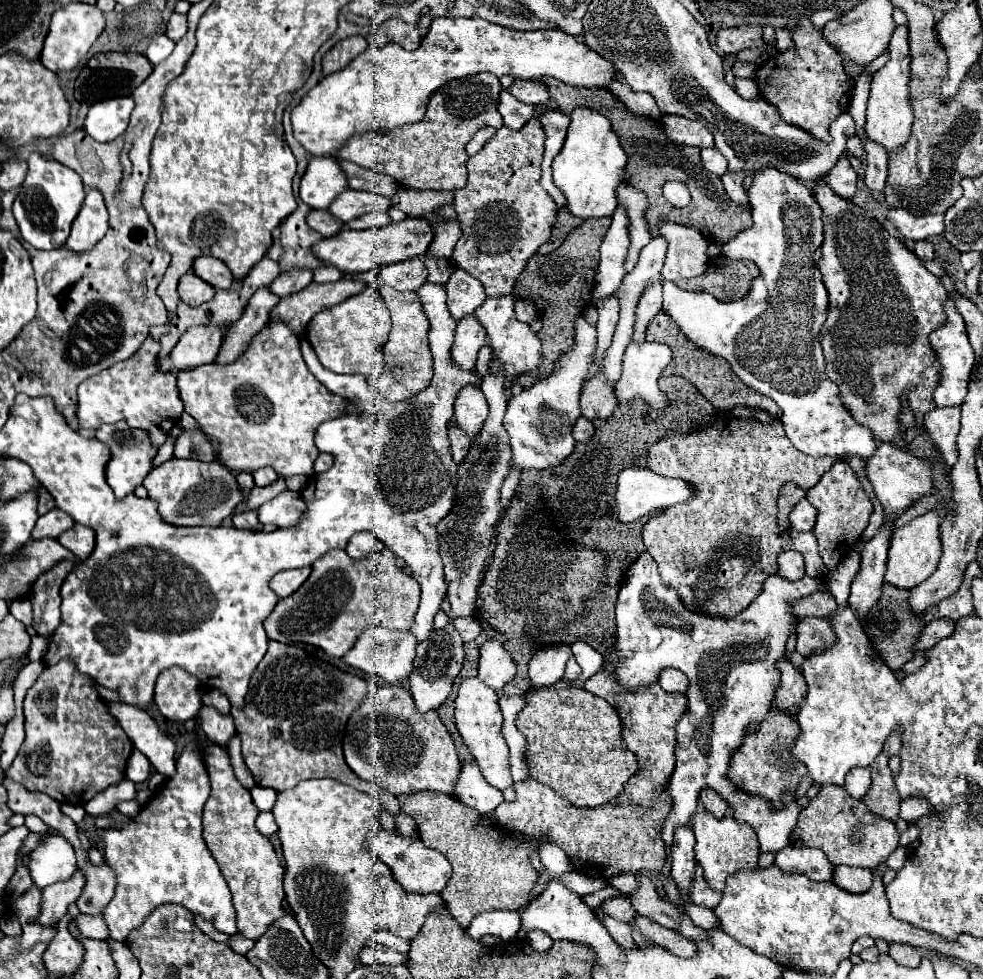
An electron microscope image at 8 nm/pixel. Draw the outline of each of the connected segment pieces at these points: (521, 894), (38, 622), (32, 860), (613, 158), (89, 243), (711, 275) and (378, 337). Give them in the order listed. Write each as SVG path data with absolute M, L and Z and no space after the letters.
M421 791L415 795L399 795L401 811L411 815L419 827L419 839L441 851L453 865L453 875L441 891L449 913L463 927L483 911L515 911L527 899L537 883L537 869L529 861L529 843L515 843L513 835L503 827L481 827L479 813L445 793Z
M61 561L51 571L43 573L33 585L31 605L33 605L33 627L37 635L51 635L59 625L59 605L61 605L61 583L75 563Z
M47 835L29 855L29 875L35 887L43 889L69 879L77 871L77 859L71 843L61 835Z
M577 107L571 115L563 149L553 159L553 183L567 197L567 209L579 219L599 219L613 215L617 207L617 187L623 181L627 155L611 123L589 107Z
M95 189L89 191L77 219L73 221L73 229L71 229L71 235L65 243L65 247L75 253L93 249L109 229L107 217L109 215L107 215L107 209L103 203L103 195Z
M721 255L721 259L711 259L707 263L707 273L693 279L677 281L677 285L687 291L707 291L719 301L733 301L747 295L757 275L759 269L753 261L737 261Z
M365 289L363 293L345 299L335 307L327 307L315 315L305 331L307 341L315 349L321 365L333 373L363 375L371 383L383 373L383 345L391 331L389 309L383 303L377 289Z

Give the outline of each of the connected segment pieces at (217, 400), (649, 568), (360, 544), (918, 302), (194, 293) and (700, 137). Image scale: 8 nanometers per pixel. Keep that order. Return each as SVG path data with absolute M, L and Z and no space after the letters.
M269 319L265 329L261 329L249 343L249 347L237 357L235 363L219 365L207 363L195 369L185 369L177 373L177 389L183 399L185 413L193 415L205 435L219 441L219 461L233 473L249 471L263 465L271 465L279 475L313 475L313 463L319 455L313 435L321 421L341 417L347 399L329 393L307 369L299 339L293 339L293 331L281 319Z
M641 553L635 559L635 563L629 567L627 579L621 585L619 599L617 599L617 619L615 619L617 621L617 653L619 653L617 669L615 669L617 681L627 689L647 687L657 681L661 669L665 669L665 667L675 667L675 669L683 671L689 679L686 696L691 700L688 702L688 710L682 716L681 721L677 723L677 747L675 747L677 763L675 763L675 771L671 773L671 777L667 781L667 793L669 793L671 805L673 805L663 821L663 827L661 827L661 839L667 847L673 843L675 825L689 823L689 819L697 807L699 791L705 787L715 789L731 805L737 821L749 823L755 829L755 833L759 837L761 851L777 853L789 845L789 835L795 829L797 815L801 811L801 805L797 803L797 799L806 795L814 781L813 778L806 775L795 792L794 801L783 806L781 811L773 811L771 803L767 803L765 799L743 795L743 791L739 791L727 779L727 769L729 769L731 753L741 747L749 725L759 725L773 705L775 691L779 687L779 671L777 671L775 663L785 655L785 643L791 635L791 625L793 627L797 625L797 619L791 615L791 601L807 597L807 595L815 593L817 589L827 591L825 581L811 579L805 575L803 579L793 583L793 581L787 581L779 575L771 575L765 581L763 591L753 599L753 603L749 607L745 607L735 617L723 619L723 617L711 617L711 615L695 613L695 611L687 609L683 605L683 601L679 599L679 595L675 593L675 589L667 589L663 585L659 571L657 571L657 563L653 561L653 557L649 553Z
M363 531L363 533L353 535L349 539L347 547L345 547L345 551L353 559L363 559L363 557L367 557L371 553L377 553L377 551L383 551L383 549L385 549L385 545L379 539L375 539L373 533L369 533L369 531Z
M823 179L815 183L813 195L823 209L825 223L825 241L821 245L823 261L819 261L819 271L829 291L829 313L821 327L827 375L839 385L839 397L855 421L867 425L879 441L891 443L895 433L899 433L899 393L907 393L919 425L923 425L923 415L935 409L933 389L939 381L939 365L935 363L937 357L929 345L929 333L945 321L943 297L947 297L947 291L941 279L929 273L915 253L911 253L899 239L891 237L867 211L837 197Z
M191 273L179 281L179 297L183 303L197 307L203 305L205 301L211 301L211 297L215 297L215 289L209 283L205 283L201 277Z
M665 115L663 119L665 133L679 145L693 145L693 141L713 141L713 135L699 121L685 119L681 115Z

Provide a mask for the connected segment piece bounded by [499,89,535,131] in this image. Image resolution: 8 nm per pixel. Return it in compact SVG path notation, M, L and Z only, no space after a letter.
M503 89L501 97L499 97L499 113L503 117L505 127L511 127L511 129L519 131L529 121L529 117L535 115L535 107L531 107L527 103L521 103L519 99L511 97L509 91Z

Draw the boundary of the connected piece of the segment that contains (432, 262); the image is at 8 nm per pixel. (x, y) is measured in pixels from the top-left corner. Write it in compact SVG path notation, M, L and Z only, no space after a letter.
M425 255L425 267L429 269L429 277L427 281L437 283L437 285L445 285L449 275L455 271L455 265L449 259L435 259L435 257L427 257Z

